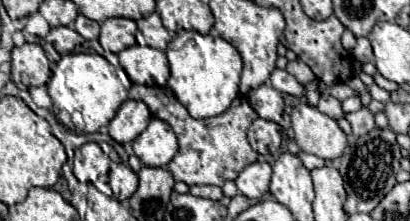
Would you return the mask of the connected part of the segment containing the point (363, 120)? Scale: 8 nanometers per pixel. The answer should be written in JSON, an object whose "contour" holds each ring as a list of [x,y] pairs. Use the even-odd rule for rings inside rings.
{"contour":[[[363,107],[363,109],[359,109],[359,111],[355,111],[355,113],[347,113],[345,115],[345,119],[351,123],[351,127],[353,127],[353,135],[365,135],[365,133],[369,133],[371,129],[375,129],[375,123],[373,123],[373,115],[369,113],[369,109],[367,107]]]}

